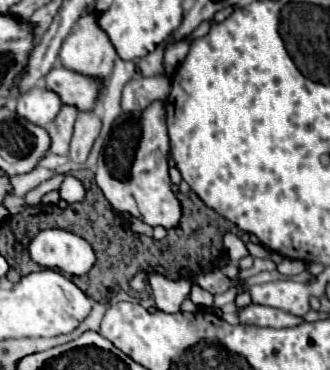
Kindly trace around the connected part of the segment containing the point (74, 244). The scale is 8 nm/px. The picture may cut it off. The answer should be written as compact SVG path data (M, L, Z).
M42 230L28 246L30 256L44 268L58 268L72 276L86 274L94 264L92 246L68 230Z

